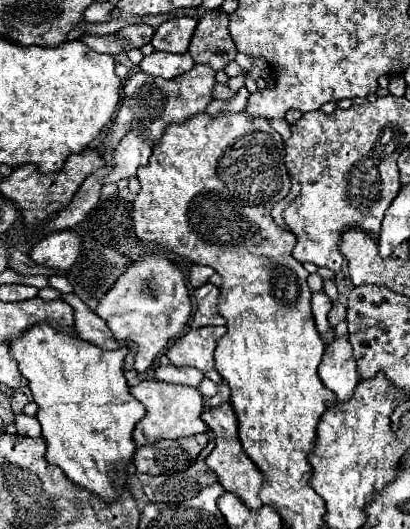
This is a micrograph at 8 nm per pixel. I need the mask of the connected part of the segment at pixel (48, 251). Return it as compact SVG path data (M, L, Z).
M56 231L40 241L36 241L30 249L30 257L44 267L52 267L56 271L68 271L80 253L80 235L76 231Z

